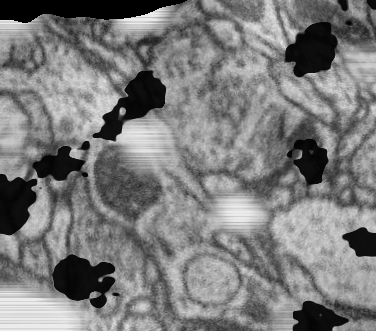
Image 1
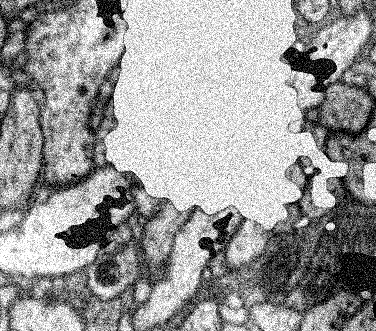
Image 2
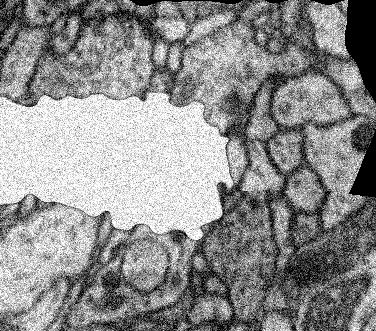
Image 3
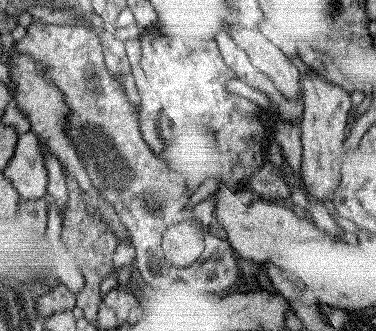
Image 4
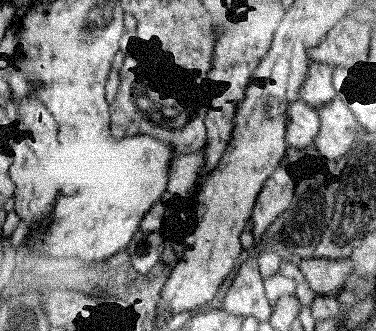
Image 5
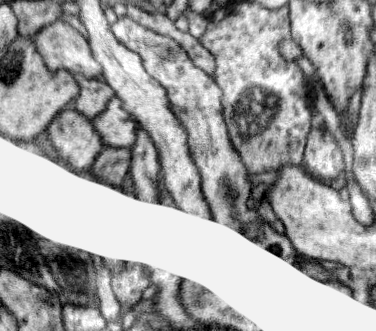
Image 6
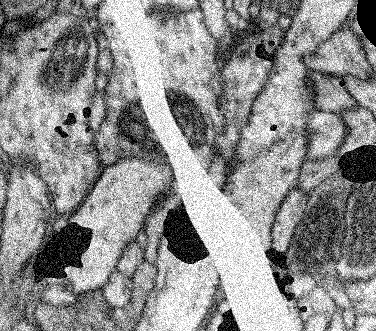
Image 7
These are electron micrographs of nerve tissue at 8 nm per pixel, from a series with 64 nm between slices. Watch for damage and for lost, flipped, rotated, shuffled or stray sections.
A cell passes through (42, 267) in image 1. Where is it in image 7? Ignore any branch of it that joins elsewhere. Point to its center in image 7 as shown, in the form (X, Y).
(316, 172)

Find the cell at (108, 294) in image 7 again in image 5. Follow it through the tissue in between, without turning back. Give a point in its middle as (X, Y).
(145, 250)

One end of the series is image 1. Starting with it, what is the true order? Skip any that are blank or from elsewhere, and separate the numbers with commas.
1, 3, 4, 6, 2, 5, 7

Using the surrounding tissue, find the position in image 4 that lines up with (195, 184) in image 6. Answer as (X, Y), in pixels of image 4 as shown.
(115, 209)

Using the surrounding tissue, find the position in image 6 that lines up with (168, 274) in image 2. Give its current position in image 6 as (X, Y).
(187, 302)

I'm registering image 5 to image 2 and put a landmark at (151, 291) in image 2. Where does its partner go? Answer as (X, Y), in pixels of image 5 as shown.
(189, 259)

